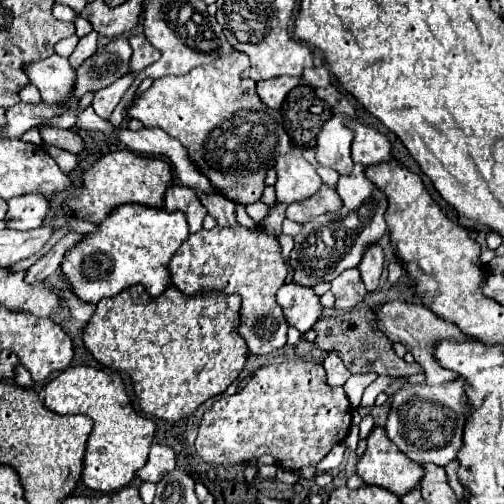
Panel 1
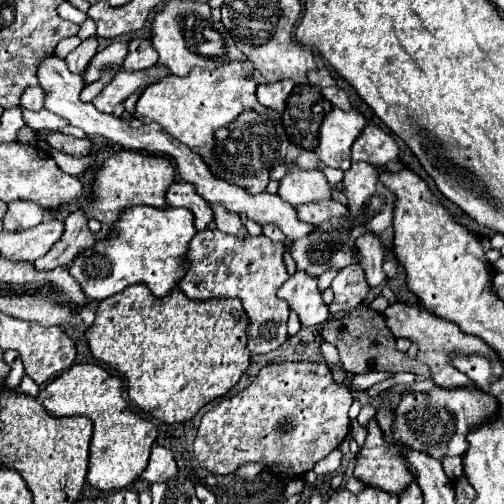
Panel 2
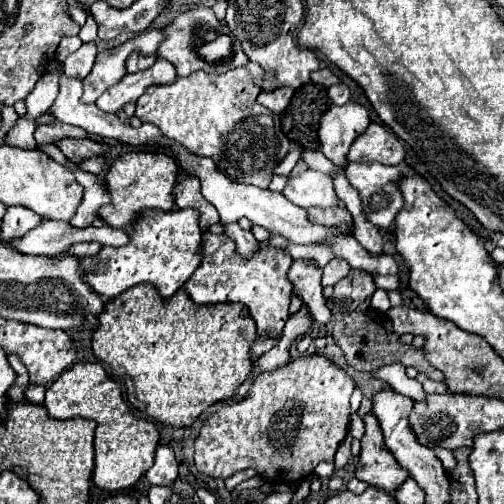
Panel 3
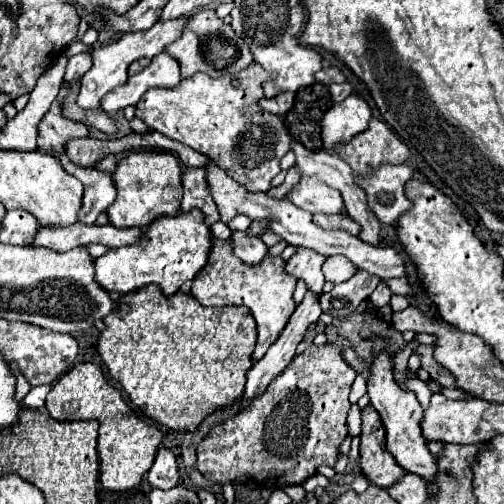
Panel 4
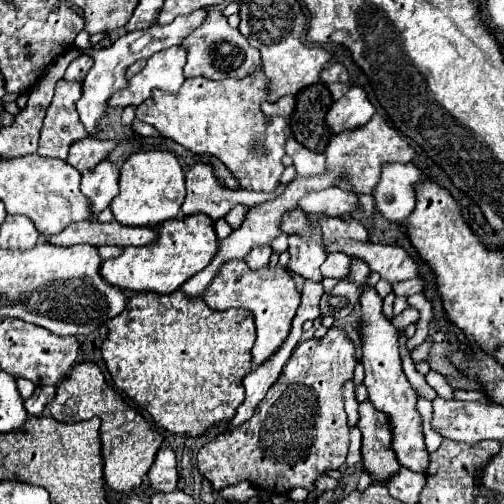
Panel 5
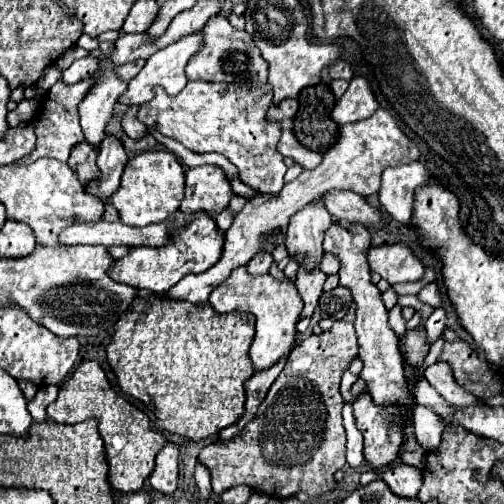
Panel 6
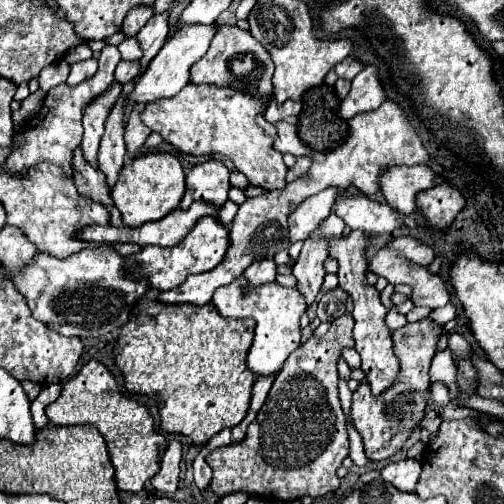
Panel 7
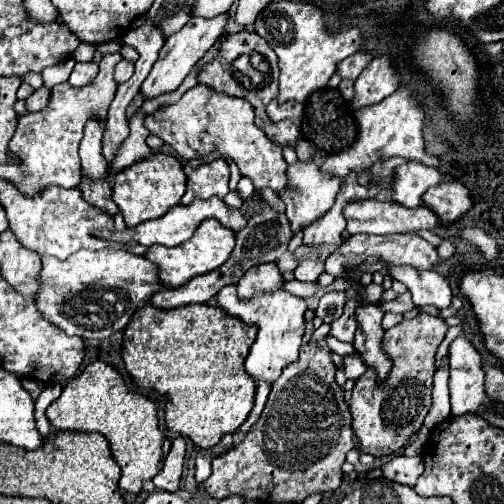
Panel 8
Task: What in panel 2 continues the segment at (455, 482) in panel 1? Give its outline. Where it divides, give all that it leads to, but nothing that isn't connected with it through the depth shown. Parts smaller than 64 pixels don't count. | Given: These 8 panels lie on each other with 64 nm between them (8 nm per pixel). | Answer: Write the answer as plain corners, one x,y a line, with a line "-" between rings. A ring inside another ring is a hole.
444,456
442,466
444,466
444,472
452,480
456,480
456,476
460,476
460,472
462,472
462,458
460,456

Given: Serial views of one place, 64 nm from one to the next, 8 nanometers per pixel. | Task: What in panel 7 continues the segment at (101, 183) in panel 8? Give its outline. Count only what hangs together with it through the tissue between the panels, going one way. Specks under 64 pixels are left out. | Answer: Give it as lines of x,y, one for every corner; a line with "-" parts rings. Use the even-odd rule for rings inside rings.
76,148
76,156
74,156
74,164
76,168
76,188
80,192
80,196
90,198
102,206
106,206
108,210
114,208
114,200
110,198
110,188
106,184
106,176
100,170
88,168
88,164
84,164
84,158
80,156
80,148

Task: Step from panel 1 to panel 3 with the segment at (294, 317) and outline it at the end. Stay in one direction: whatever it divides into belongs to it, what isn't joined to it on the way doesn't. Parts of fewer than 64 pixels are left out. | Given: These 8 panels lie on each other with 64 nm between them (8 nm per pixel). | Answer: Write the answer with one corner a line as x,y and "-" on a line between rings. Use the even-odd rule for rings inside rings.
294,260
288,270
288,280
294,284
294,294
302,296
302,302
310,308
318,324
328,324
332,312
324,304
322,296
322,270
314,260

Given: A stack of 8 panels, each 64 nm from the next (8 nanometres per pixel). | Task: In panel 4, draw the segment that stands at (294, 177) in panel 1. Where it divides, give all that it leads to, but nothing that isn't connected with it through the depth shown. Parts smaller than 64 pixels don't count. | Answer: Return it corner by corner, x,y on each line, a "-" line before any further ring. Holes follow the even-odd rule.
316,176
300,178
300,182
288,192
290,202
312,214
340,214
344,212
344,198
334,188
326,186

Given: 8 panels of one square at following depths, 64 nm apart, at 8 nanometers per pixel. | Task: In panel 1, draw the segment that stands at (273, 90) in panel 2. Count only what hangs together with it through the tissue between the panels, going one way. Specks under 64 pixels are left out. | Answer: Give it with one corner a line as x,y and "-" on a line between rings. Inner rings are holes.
278,76
278,78
272,78
272,80
262,80
258,82
258,96
260,100
268,106
268,108
274,108
274,110
280,110
288,92
292,88
296,88
300,84
300,78
292,78
292,76

